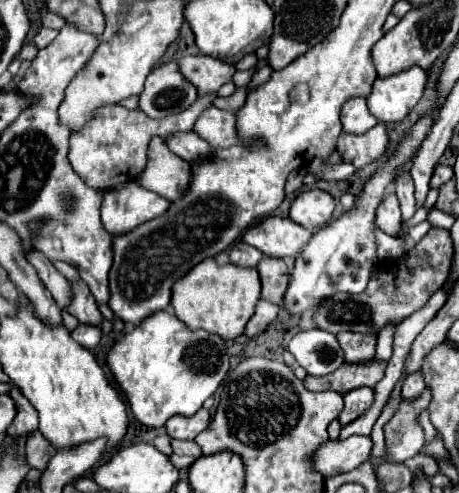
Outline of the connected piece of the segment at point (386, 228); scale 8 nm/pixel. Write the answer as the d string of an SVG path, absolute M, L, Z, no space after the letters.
M388 194L388 196L384 196L382 204L378 206L376 226L378 226L382 232L390 234L390 236L398 236L400 224L402 224L402 214L400 214L398 198L396 198L396 194Z

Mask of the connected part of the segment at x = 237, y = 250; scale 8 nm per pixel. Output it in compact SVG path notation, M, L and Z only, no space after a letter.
M236 242L230 248L230 262L236 266L256 266L264 254L244 242Z

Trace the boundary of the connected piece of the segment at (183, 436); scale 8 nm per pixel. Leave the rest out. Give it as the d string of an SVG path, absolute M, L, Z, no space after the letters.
M200 408L194 416L176 414L166 422L166 432L170 438L178 440L194 440L206 426L210 424L210 412Z

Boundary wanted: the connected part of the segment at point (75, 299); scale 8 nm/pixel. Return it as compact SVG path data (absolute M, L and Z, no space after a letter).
M84 280L70 282L70 288L72 288L72 300L64 310L70 312L72 316L76 316L78 322L82 322L82 324L100 324L102 314L98 310L94 296L90 294L86 282Z

